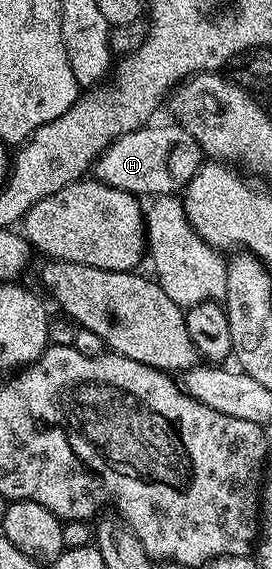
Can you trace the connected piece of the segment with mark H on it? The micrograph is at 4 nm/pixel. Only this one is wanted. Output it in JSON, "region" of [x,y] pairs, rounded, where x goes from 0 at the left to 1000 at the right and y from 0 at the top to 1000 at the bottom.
{"region":[[[621,213],[599,223],[540,220],[507,230],[445,237],[408,258],[346,285],[342,313],[426,332],[478,336],[500,344],[577,346],[654,343],[706,318],[706,311],[743,295],[750,267],[743,258],[651,214]]]}

